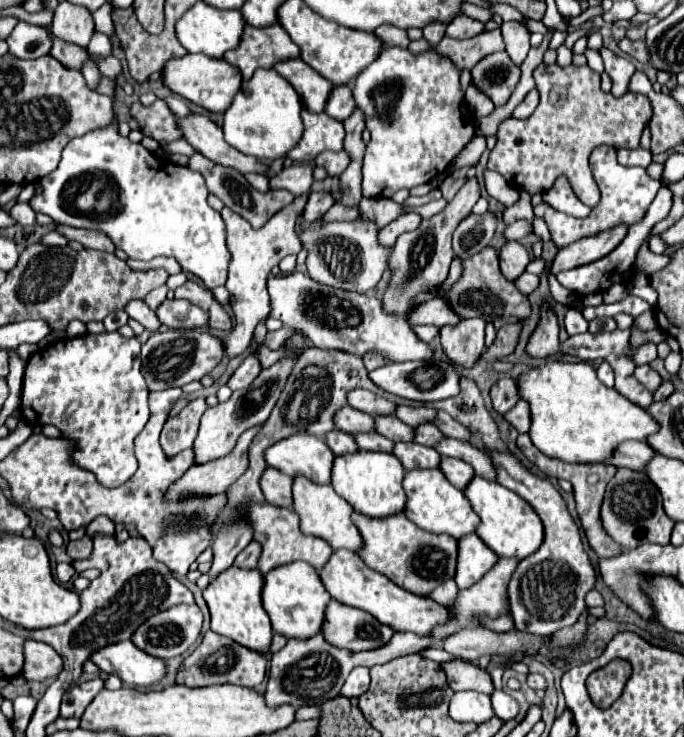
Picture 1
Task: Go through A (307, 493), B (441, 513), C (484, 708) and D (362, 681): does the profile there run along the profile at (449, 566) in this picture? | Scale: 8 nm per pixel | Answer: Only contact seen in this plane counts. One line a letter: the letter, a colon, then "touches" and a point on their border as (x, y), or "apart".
A: touches (358, 531)
B: touches (428, 530)
C: apart
D: apart

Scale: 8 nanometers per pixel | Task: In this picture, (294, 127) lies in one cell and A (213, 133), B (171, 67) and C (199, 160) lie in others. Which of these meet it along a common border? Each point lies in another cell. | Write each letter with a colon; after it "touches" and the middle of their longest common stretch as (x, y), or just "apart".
A: touches (235, 147)
B: touches (233, 98)
C: apart

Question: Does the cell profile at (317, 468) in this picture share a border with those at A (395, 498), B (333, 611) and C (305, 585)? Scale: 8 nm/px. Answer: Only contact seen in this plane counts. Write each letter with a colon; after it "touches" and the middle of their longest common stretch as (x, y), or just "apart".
A: touches (331, 469)
B: apart
C: apart

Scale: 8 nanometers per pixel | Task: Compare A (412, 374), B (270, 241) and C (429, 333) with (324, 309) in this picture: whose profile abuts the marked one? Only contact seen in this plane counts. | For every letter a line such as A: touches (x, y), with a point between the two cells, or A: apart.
A: touches (410, 360)
B: touches (269, 295)
C: touches (417, 336)

